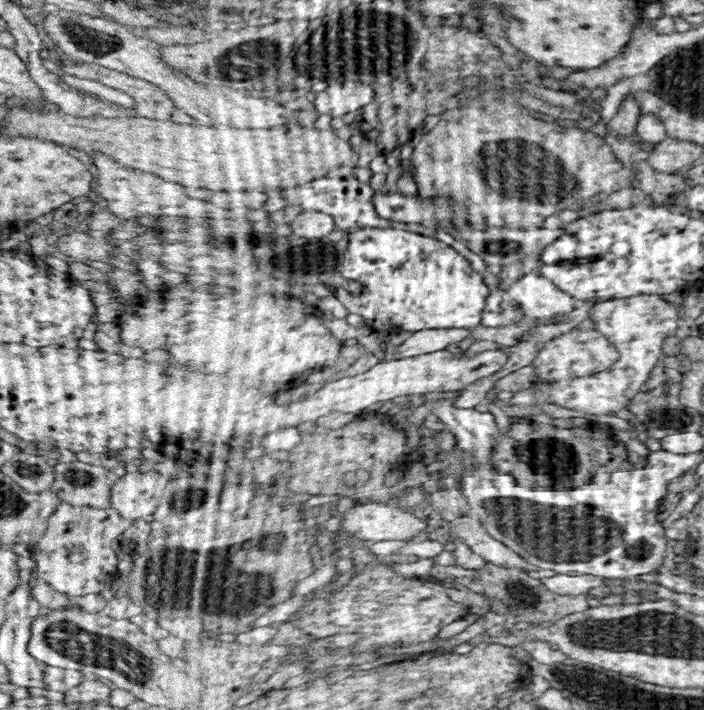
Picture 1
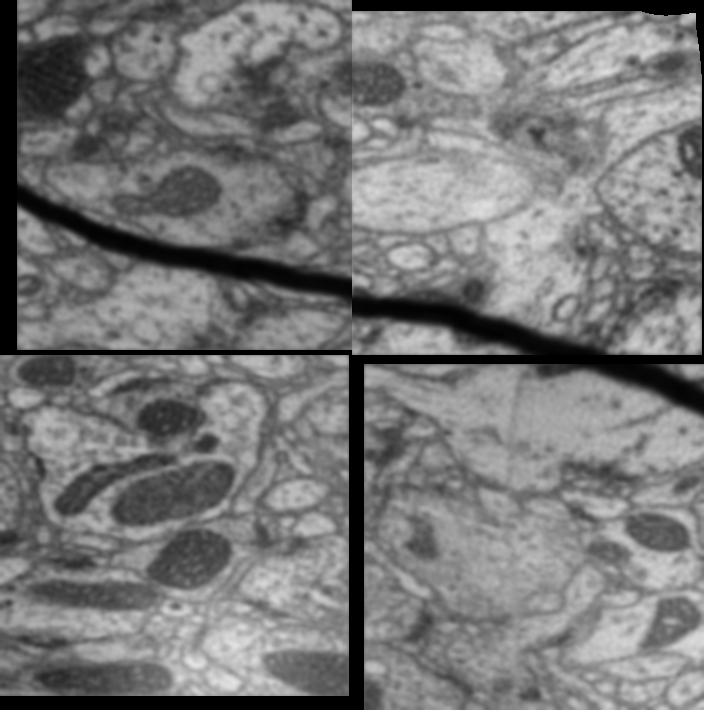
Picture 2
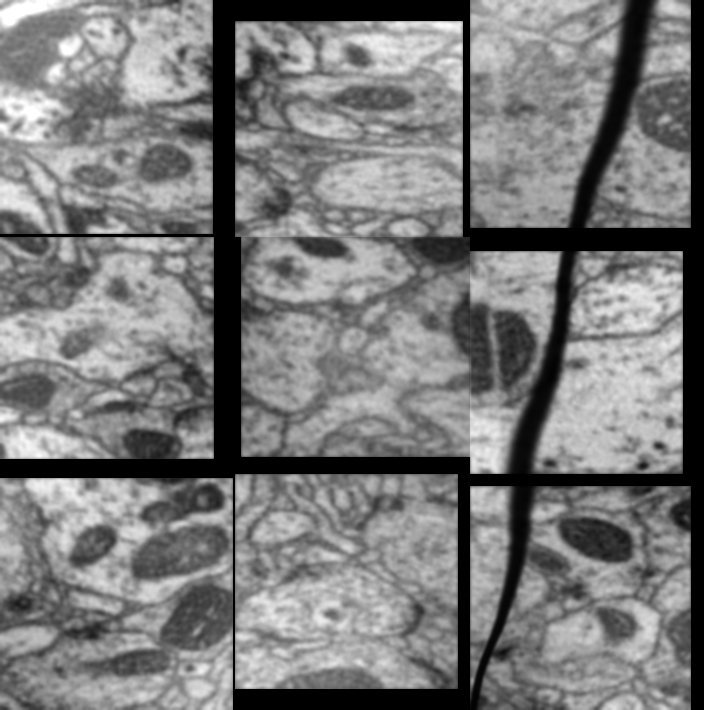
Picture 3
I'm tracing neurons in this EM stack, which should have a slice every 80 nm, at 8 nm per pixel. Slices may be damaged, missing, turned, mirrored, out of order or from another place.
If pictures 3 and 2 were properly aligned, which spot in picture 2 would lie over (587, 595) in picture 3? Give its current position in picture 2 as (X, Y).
(647, 586)

